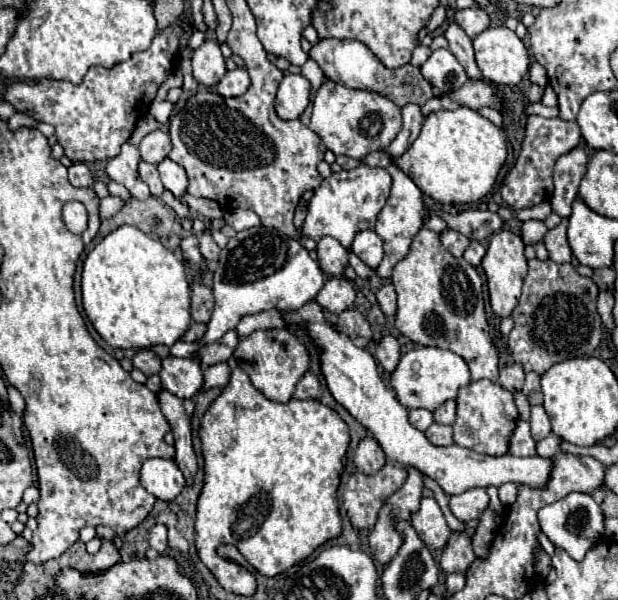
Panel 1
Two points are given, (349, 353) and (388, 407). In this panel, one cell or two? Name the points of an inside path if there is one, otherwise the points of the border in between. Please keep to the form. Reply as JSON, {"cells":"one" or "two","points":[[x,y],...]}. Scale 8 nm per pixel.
{"cells":"one","points":[[358,358]]}

